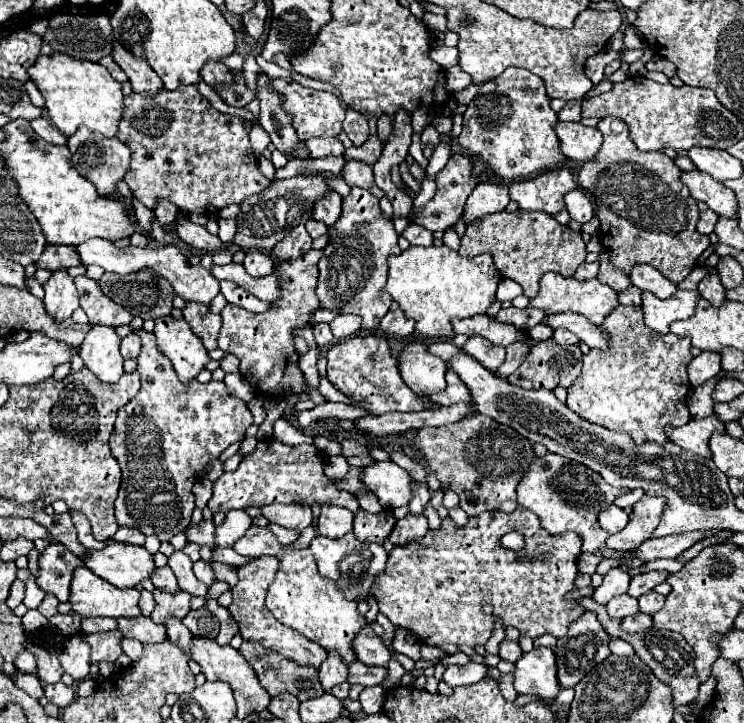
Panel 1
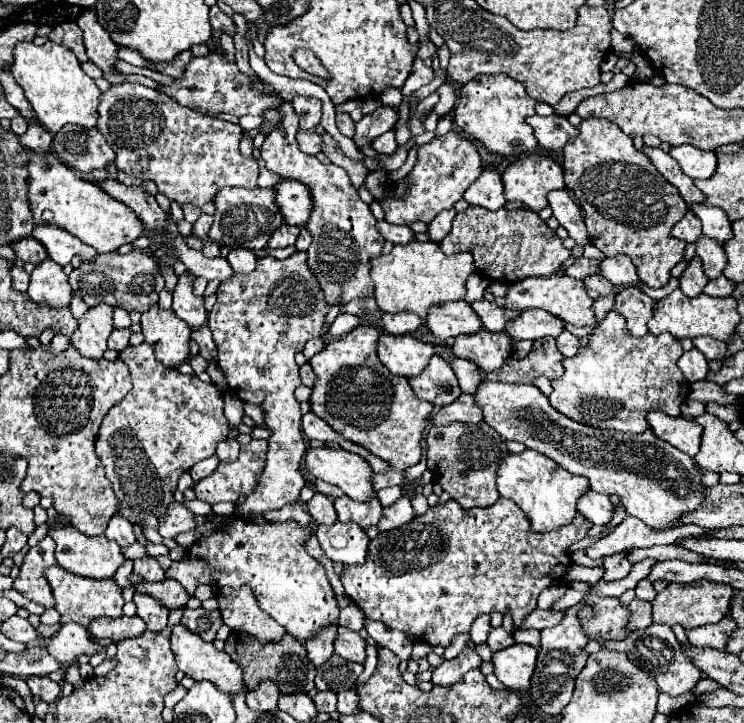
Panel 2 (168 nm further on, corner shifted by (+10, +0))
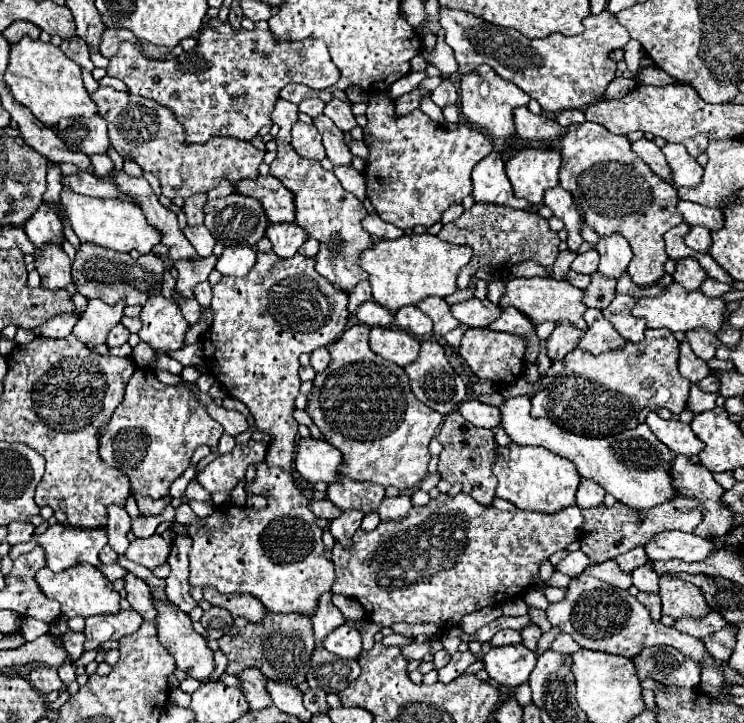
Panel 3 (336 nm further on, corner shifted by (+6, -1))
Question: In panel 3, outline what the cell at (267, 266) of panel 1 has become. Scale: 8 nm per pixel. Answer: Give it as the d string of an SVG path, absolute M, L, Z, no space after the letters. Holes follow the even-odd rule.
M226 247L216 263L222 275L246 277L256 263L256 251L252 247Z

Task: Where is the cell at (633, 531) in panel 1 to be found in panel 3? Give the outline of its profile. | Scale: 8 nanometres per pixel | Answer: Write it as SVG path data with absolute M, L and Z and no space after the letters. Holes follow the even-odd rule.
M580 549L578 551L572 551L566 559L562 559L558 565L556 565L556 571L562 571L562 573L566 573L566 575L570 575L570 577L576 577L576 575L580 575L588 565L592 565L594 561L586 555L586 553L582 553Z

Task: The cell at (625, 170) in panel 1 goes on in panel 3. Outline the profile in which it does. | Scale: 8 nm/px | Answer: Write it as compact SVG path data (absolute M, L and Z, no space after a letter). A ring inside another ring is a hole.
M580 123L580 125L570 125L568 135L562 139L562 167L560 167L560 185L572 193L576 205L582 211L584 223L594 229L600 237L602 235L612 235L620 233L622 237L628 239L632 247L632 261L626 269L626 273L632 277L634 283L638 285L656 285L666 271L664 263L668 261L668 253L664 247L664 233L672 227L676 227L682 221L682 215L676 209L678 191L662 181L652 169L632 151L632 143L624 135L614 135L600 123Z

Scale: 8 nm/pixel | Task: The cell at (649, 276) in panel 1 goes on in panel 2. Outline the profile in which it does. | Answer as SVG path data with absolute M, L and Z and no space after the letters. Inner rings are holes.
M624 254L604 258L600 264L600 274L612 284L638 284L640 282L634 264Z

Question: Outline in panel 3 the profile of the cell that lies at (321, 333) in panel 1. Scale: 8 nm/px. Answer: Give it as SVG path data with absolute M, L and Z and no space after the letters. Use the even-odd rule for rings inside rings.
M322 347L322 349L316 349L316 351L312 351L310 353L310 365L320 373L320 371L324 371L324 367L328 365L328 361L330 361L330 353L328 353L328 349L326 347Z

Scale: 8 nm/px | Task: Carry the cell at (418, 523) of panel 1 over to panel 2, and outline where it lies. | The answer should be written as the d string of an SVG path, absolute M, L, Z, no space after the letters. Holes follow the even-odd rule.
M402 496L402 498L396 500L392 506L388 506L388 508L382 510L382 518L380 518L380 522L378 522L378 530L380 530L380 532L386 532L386 530L392 530L392 528L404 526L404 524L408 524L414 516L416 516L416 514L414 514L414 510L412 510L410 498L408 498L408 496Z

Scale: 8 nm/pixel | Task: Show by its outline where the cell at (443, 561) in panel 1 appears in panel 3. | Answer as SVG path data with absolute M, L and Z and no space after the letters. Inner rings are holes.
M458 493L456 497L448 497L448 495L440 495L438 499L430 499L428 505L424 507L412 507L412 511L400 519L400 521L392 521L392 523L380 523L374 531L370 533L364 533L362 529L356 531L356 535L352 537L356 547L352 547L352 551L344 551L338 543L334 545L332 549L332 561L336 565L336 581L332 585L332 593L338 593L338 595L346 595L346 597L352 597L356 601L360 601L360 605L364 607L366 611L366 617L380 625L380 627L392 627L396 623L410 623L410 625L416 625L416 623L434 623L436 627L440 629L452 629L452 627L458 627L462 617L472 613L472 611L478 611L478 609L484 609L484 607L492 607L492 605L500 605L504 599L510 599L510 597L516 597L516 595L522 595L526 589L532 589L534 585L534 579L540 577L540 565L544 561L548 561L548 557L560 549L566 549L572 541L578 539L578 531L580 527L584 525L584 515L582 511L574 505L574 507L568 507L560 513L552 513L552 515L546 515L546 513L536 513L536 511L522 511L518 507L514 507L510 501L506 499L500 499L496 497L488 507L476 503L470 495L464 495L464 493Z

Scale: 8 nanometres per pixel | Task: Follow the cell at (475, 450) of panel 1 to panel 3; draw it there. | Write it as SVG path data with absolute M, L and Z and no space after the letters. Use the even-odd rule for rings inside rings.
M452 411L444 417L444 423L438 431L438 441L442 443L442 453L438 461L438 473L448 483L460 483L462 493L470 495L480 505L490 505L494 501L498 479L492 475L492 465L496 461L496 439L492 429L480 429L468 423L460 413Z

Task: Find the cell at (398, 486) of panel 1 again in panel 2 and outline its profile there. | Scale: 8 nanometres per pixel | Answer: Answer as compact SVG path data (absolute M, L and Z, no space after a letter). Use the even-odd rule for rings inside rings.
M322 446L322 448L310 448L304 456L304 468L310 476L318 478L318 480L324 480L328 484L334 484L338 486L344 494L348 494L352 500L368 500L368 498L374 498L376 496L376 490L372 488L372 468L370 464L360 458L358 454L352 454L344 448L328 448L328 446Z

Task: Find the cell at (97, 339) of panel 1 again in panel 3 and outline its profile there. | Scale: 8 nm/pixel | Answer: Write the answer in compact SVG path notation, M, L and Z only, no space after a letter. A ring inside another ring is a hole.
M100 299L88 301L86 311L80 315L74 335L84 343L84 345L102 345L106 343L106 337L114 325L120 323L124 315L124 303L116 305L104 305Z

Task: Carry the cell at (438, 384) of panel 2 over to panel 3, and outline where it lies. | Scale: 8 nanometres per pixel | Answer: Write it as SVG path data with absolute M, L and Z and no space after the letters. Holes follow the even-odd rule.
M422 341L422 351L420 351L416 363L410 363L404 371L406 371L408 379L410 379L410 387L412 387L414 395L422 403L426 403L430 409L436 409L442 415L448 415L448 413L456 411L458 405L466 399L468 389L466 389L464 381L462 381L462 377L446 361L442 345L436 343L436 341Z

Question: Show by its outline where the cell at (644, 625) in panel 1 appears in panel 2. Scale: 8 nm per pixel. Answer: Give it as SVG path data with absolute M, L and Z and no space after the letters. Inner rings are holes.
M634 598L628 608L632 612L630 616L632 620L628 622L630 630L642 630L652 624L652 604L650 602L640 602L638 598Z

